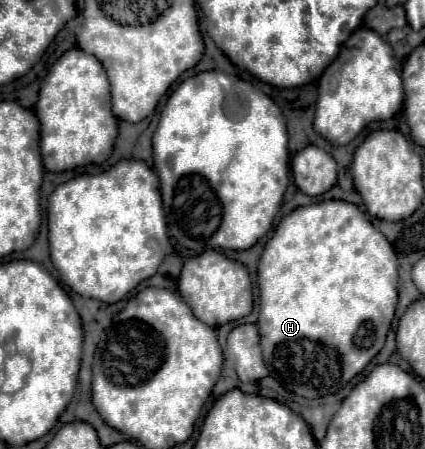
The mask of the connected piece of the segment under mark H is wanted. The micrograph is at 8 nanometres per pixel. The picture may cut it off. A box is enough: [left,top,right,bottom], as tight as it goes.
[257,199,397,399]

